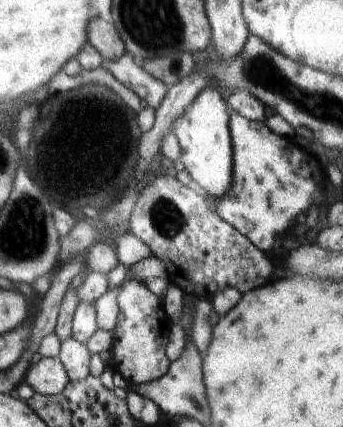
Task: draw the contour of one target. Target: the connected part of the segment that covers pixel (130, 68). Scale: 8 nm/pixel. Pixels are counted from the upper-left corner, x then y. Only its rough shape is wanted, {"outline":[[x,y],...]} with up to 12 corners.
{"outline":[[128,51],[105,68],[144,106],[156,110],[167,84]]}

